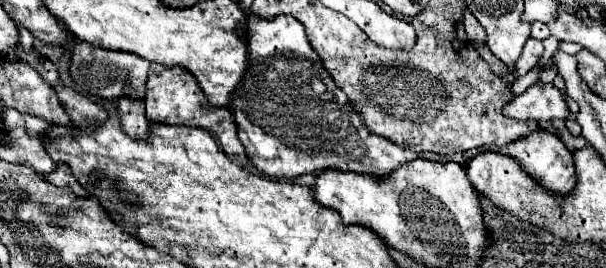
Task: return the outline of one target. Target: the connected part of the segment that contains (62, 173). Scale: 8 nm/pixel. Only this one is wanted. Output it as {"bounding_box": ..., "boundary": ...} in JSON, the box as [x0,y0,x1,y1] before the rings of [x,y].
{"bounding_box":[46,164,90,198],"boundary":[[[60,164],[52,174],[48,174],[46,176],[54,186],[68,186],[74,194],[78,194],[78,196],[82,196],[82,198],[90,198],[90,192],[74,178],[74,174],[72,174],[72,170],[70,170],[70,166],[68,164]]]}

